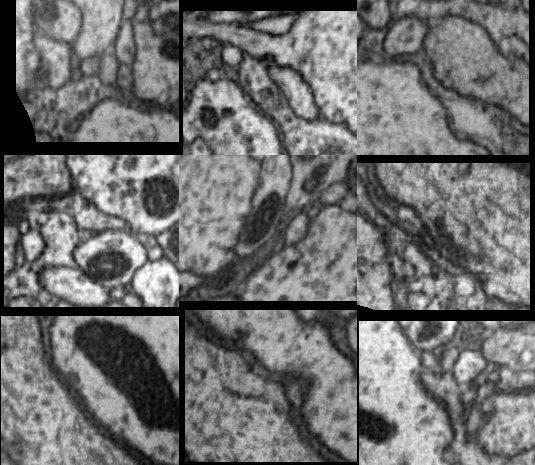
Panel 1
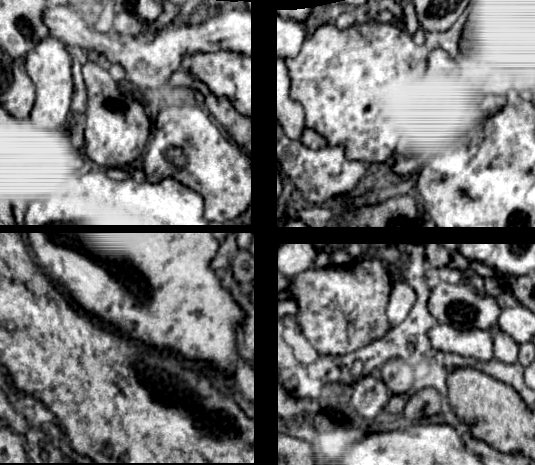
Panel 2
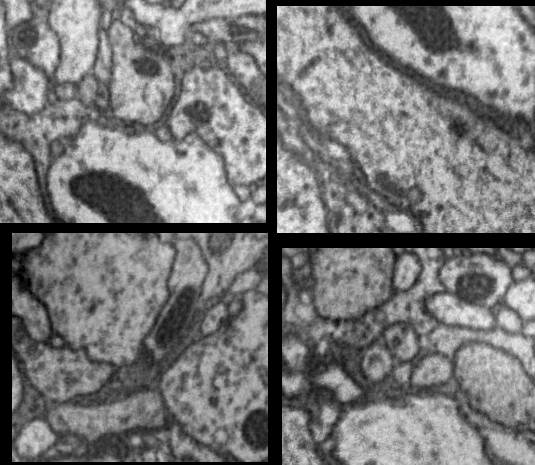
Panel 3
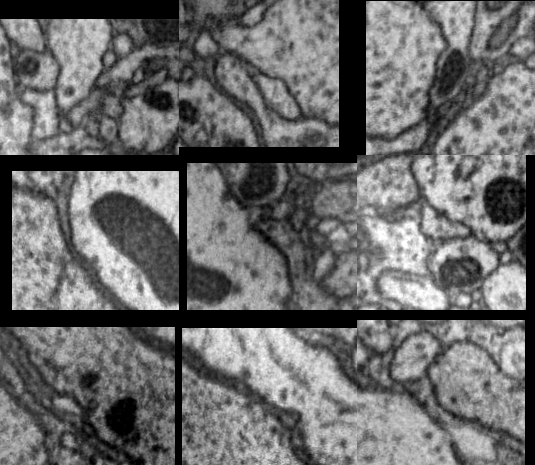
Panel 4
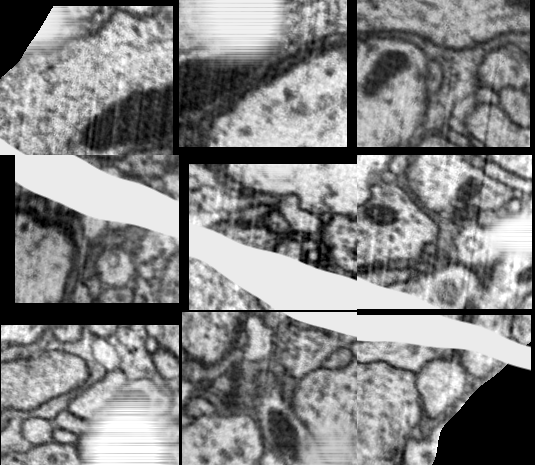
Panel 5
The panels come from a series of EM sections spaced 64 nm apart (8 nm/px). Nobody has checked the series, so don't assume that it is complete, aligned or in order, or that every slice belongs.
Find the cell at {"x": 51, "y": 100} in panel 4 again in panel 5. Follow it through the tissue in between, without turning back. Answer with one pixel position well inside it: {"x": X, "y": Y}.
{"x": 506, "y": 64}

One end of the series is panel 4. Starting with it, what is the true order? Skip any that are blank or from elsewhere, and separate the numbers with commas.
4, 1, 3, 2, 5

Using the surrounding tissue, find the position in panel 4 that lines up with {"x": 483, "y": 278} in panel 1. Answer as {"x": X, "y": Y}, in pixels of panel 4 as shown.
{"x": 141, "y": 458}

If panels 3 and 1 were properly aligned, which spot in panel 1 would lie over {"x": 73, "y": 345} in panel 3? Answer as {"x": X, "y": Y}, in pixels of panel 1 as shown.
{"x": 335, "y": 118}

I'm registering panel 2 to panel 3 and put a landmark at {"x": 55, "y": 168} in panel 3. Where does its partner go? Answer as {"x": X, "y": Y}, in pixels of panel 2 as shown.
{"x": 34, "y": 213}

